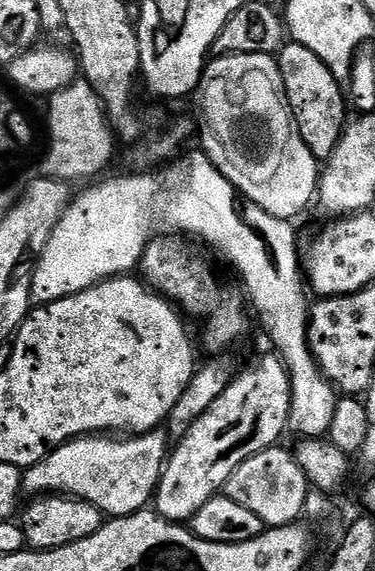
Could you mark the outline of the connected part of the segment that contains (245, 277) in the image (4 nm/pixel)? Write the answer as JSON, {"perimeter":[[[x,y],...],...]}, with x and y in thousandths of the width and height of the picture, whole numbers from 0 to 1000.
{"perimeter":[[[547,270],[525,271],[501,275],[488,287],[443,305],[304,312],[235,331],[221,343],[200,342],[179,361],[176,373],[160,382],[149,403],[139,403],[139,417],[128,417],[128,431],[117,431],[101,464],[91,468],[80,524],[101,536],[136,532],[235,508],[275,490],[301,490],[307,483],[355,478],[360,469],[376,464],[384,438],[424,410],[485,408],[507,417],[531,413],[544,426],[563,427],[587,447],[605,448],[624,461],[627,473],[645,482],[645,490],[656,496],[653,517],[675,538],[677,532],[688,538],[688,546],[709,566],[709,581],[731,601],[728,615],[773,655],[771,755],[797,757],[797,765],[805,767],[867,765],[885,746],[896,681],[859,660],[859,650],[851,648],[837,622],[827,618],[827,601],[816,597],[816,578],[827,571],[821,525],[816,532],[821,504],[811,496],[800,448],[795,455],[787,394],[776,387],[715,375],[715,368],[693,368],[683,354],[635,336],[629,326],[619,326],[619,319],[608,319],[608,312],[597,312],[597,305],[576,298],[576,291]]]}

